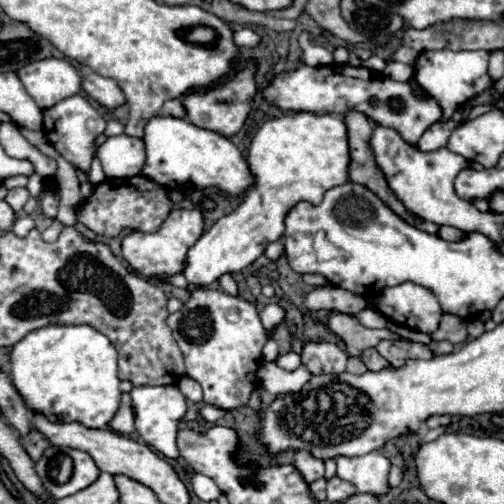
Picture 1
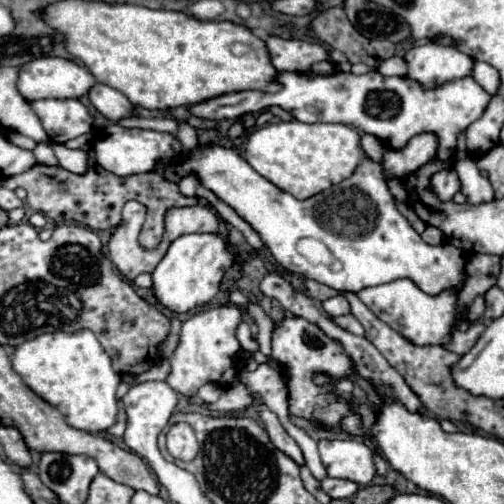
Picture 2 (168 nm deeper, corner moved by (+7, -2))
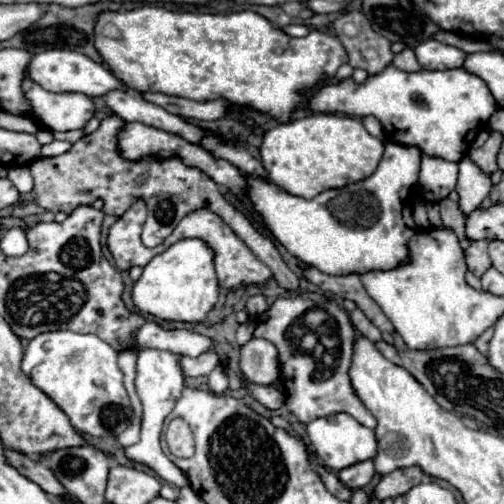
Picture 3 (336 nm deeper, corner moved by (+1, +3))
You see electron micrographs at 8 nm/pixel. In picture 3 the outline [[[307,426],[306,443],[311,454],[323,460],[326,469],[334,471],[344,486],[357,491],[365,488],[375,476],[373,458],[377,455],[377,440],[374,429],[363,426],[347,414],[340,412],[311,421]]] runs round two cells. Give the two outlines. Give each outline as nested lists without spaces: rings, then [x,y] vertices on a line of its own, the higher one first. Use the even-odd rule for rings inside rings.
[[[346,412],[324,416],[306,425],[306,443],[311,449],[311,454],[321,458],[324,467],[337,474],[343,468],[348,468],[348,466],[353,466],[353,464],[363,462],[363,460],[373,459],[377,455],[377,440],[374,429],[363,426]]]
[[[373,459],[363,460],[348,468],[343,468],[337,474],[339,481],[344,486],[351,488],[351,490],[357,491],[365,488],[367,484],[371,482],[371,479],[375,476],[376,470],[374,467]]]

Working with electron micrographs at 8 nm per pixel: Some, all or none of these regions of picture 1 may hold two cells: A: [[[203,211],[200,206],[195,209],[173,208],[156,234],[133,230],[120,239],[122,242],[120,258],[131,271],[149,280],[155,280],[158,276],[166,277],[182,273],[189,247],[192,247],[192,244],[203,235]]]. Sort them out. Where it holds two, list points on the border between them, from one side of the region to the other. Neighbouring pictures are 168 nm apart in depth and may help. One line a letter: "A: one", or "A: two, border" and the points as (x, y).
A: one

